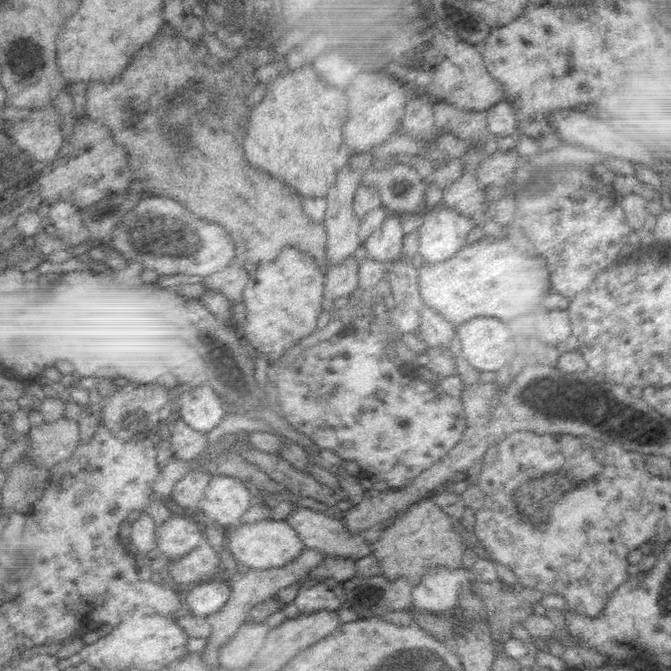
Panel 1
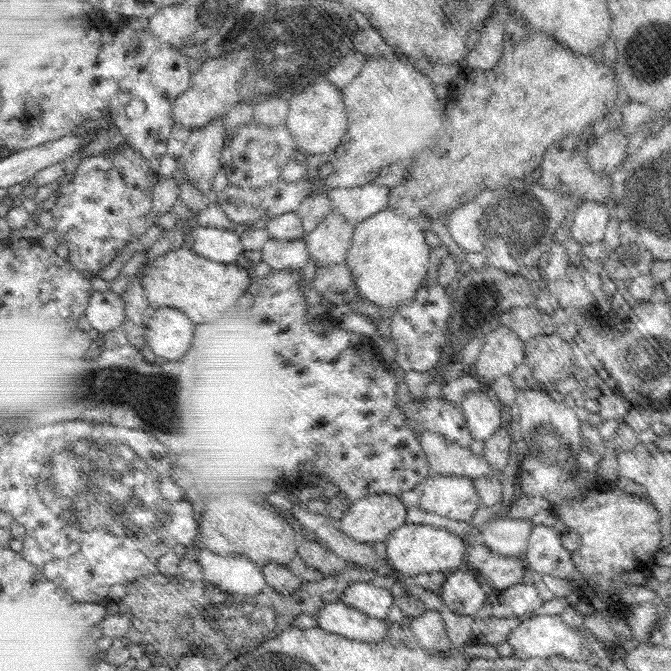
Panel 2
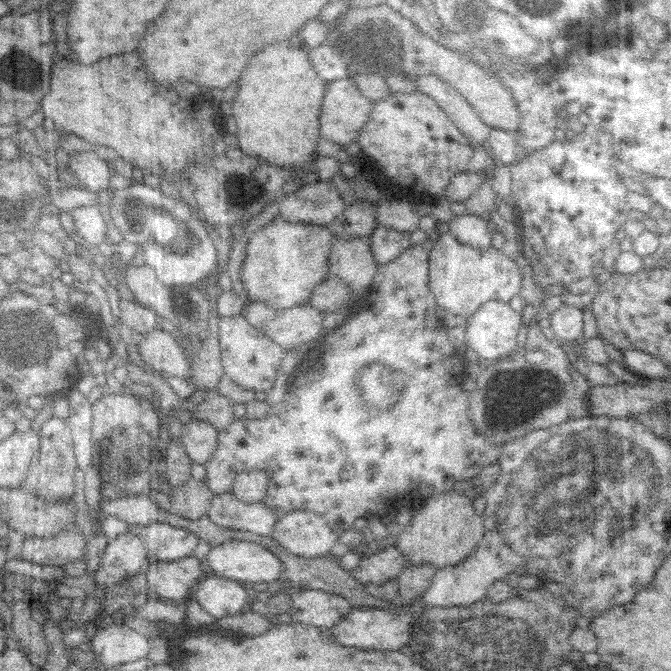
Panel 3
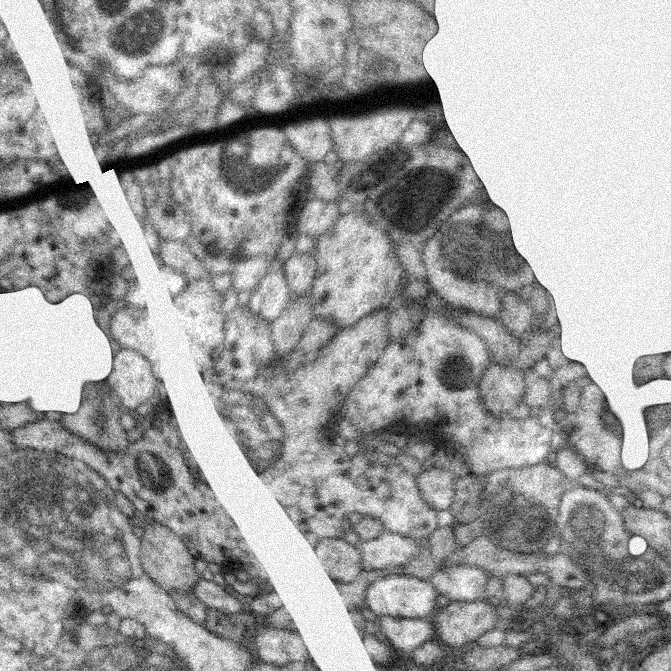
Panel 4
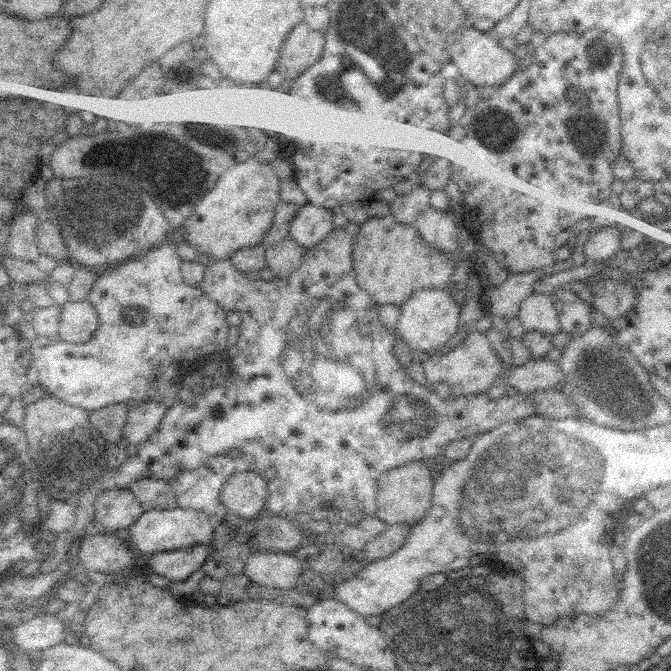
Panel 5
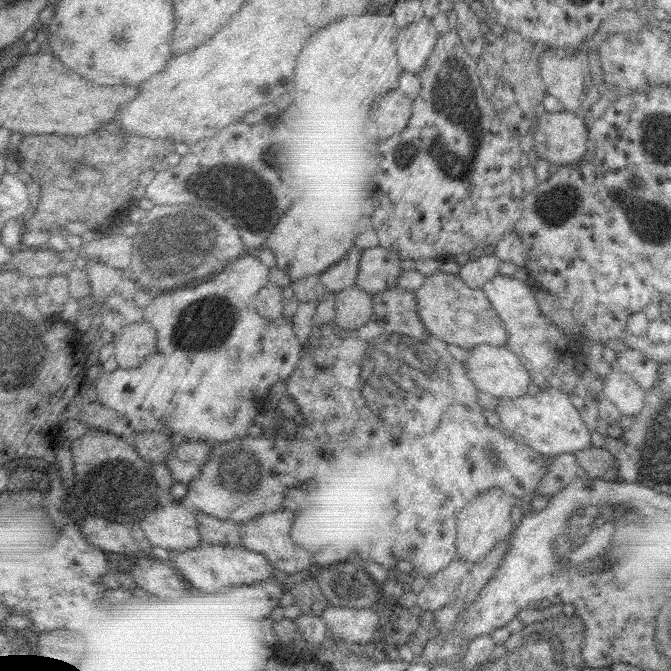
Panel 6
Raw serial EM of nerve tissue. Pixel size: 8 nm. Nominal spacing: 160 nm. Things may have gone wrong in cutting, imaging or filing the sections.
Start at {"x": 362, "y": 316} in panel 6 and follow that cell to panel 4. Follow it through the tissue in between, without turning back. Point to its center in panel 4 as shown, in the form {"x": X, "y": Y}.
{"x": 296, "y": 318}

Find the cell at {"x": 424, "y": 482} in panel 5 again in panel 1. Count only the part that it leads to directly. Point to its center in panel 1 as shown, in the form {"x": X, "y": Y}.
{"x": 423, "y": 537}

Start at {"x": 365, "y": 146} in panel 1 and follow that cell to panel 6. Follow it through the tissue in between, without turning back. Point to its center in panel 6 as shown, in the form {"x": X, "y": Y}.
{"x": 387, "y": 117}

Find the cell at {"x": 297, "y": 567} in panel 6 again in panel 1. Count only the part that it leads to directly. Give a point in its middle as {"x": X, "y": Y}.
{"x": 227, "y": 497}

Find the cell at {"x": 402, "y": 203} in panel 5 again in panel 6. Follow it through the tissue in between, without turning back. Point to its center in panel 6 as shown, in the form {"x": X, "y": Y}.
{"x": 475, "y": 273}

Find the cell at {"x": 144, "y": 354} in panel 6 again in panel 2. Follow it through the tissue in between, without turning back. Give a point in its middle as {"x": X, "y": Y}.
{"x": 502, "y": 351}

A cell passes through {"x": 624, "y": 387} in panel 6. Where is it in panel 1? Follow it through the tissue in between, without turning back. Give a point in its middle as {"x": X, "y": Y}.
{"x": 552, "y": 326}

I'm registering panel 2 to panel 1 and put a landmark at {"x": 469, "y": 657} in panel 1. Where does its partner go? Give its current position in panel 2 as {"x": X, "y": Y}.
{"x": 207, "y": 651}

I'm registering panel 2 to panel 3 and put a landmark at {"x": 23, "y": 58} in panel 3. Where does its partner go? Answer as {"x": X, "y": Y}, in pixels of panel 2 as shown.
{"x": 648, "y": 40}

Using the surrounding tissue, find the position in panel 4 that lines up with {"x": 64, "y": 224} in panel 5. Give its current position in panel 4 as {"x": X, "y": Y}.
{"x": 529, "y": 286}

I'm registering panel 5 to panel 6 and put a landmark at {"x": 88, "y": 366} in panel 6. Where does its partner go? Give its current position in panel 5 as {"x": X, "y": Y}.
{"x": 23, "y": 345}

